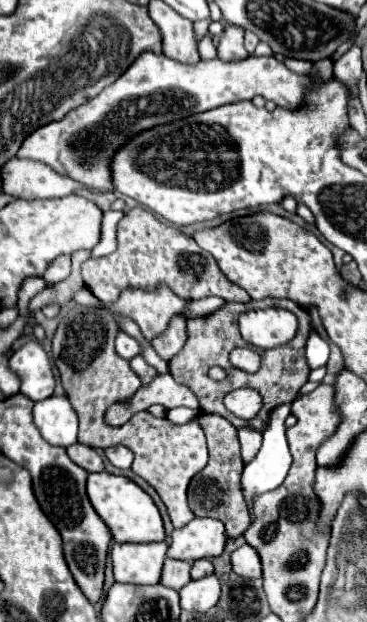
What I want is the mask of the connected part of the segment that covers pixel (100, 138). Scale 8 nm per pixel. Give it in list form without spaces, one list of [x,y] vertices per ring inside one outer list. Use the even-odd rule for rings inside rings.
[[[142,52],[138,56],[138,60],[134,60],[134,64],[110,88],[104,88],[104,92],[100,92],[94,100],[72,110],[64,120],[50,122],[46,126],[38,128],[38,132],[32,132],[30,136],[26,136],[26,140],[22,142],[22,148],[18,152],[18,158],[42,160],[44,164],[52,166],[58,174],[70,176],[78,182],[92,186],[92,188],[112,190],[114,186],[112,186],[112,178],[110,178],[110,170],[108,170],[110,158],[124,144],[124,140],[134,136],[136,132],[142,132],[146,128],[166,124],[172,120],[180,120],[180,118],[186,118],[186,116],[192,116],[198,112],[206,112],[210,108],[218,108],[224,104],[252,100],[254,96],[262,96],[266,100],[272,100],[280,108],[296,110],[304,104],[306,92],[312,84],[330,80],[330,78],[332,78],[332,60],[320,60],[312,66],[310,74],[300,76],[300,74],[290,72],[284,66],[284,62],[278,62],[274,56],[252,56],[250,54],[248,58],[242,58],[236,62],[224,62],[220,58],[214,58],[214,60],[200,60],[198,64],[182,64],[182,62],[166,58],[164,54]]]

